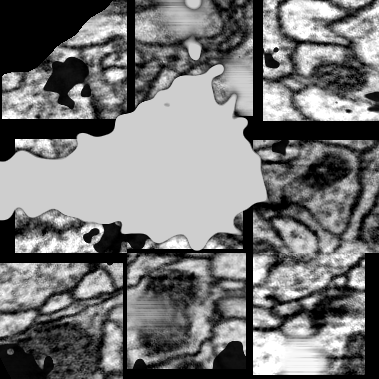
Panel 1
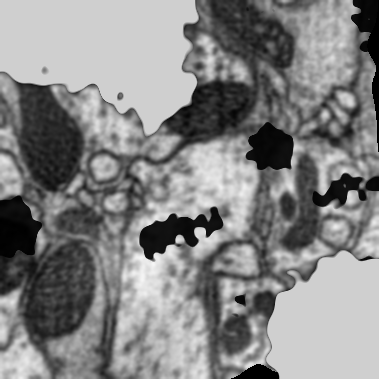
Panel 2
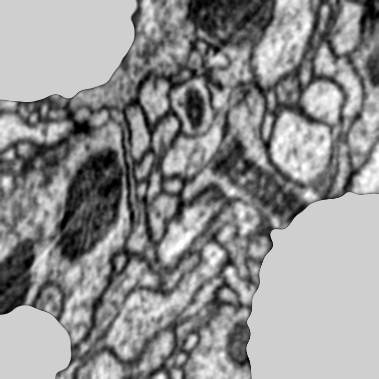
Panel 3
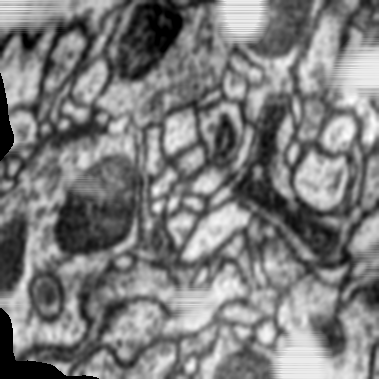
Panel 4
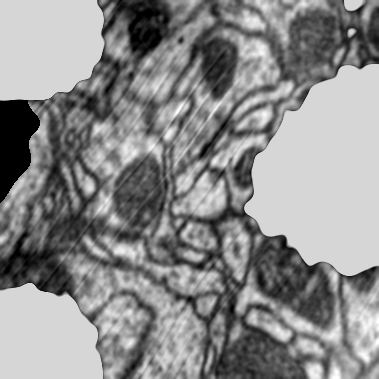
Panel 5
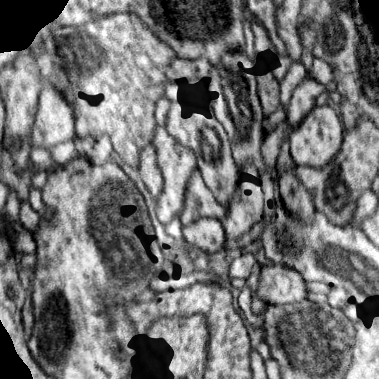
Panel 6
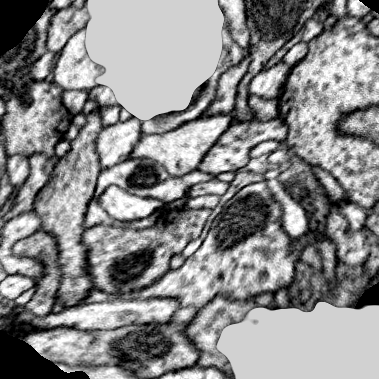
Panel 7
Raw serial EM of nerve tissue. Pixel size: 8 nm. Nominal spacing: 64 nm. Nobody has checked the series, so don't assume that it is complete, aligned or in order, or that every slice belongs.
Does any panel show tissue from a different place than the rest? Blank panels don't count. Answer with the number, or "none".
2

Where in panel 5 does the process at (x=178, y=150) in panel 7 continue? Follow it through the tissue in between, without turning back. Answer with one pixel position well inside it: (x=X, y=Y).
(x=207, y=201)

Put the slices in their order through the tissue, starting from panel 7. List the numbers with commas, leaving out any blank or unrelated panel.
7, 1, 5, 6, 4, 3

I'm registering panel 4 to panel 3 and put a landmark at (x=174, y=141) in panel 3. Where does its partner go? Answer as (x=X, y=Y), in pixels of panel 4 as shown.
(x=197, y=162)

